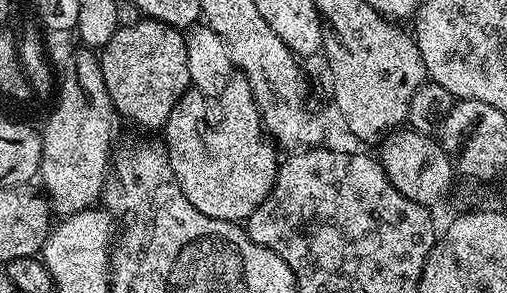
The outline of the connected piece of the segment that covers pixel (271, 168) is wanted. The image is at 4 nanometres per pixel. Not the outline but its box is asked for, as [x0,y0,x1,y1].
[162,76,280,223]

